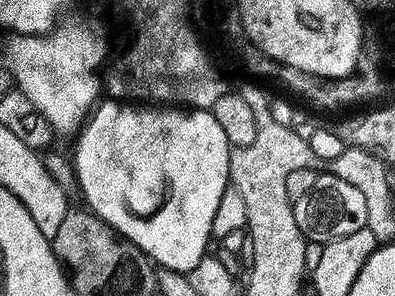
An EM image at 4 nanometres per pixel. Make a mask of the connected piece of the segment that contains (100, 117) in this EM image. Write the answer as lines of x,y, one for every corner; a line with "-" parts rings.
105,98
89,113
85,123
81,125
76,133
75,139
77,141
73,144
71,161
77,175
80,199
85,199
83,201
84,207
95,213
100,220
111,225
119,235
127,237
136,248
149,257
154,265
184,274
195,270
195,266
199,266
199,262
207,255
208,248
205,247
208,246
209,240
211,241
213,236
212,219
215,218
219,200
229,184
229,153
231,146
223,134
223,129
219,127
219,122
215,122
212,111
194,107
186,110
181,106
142,106
137,102
122,102
120,99

